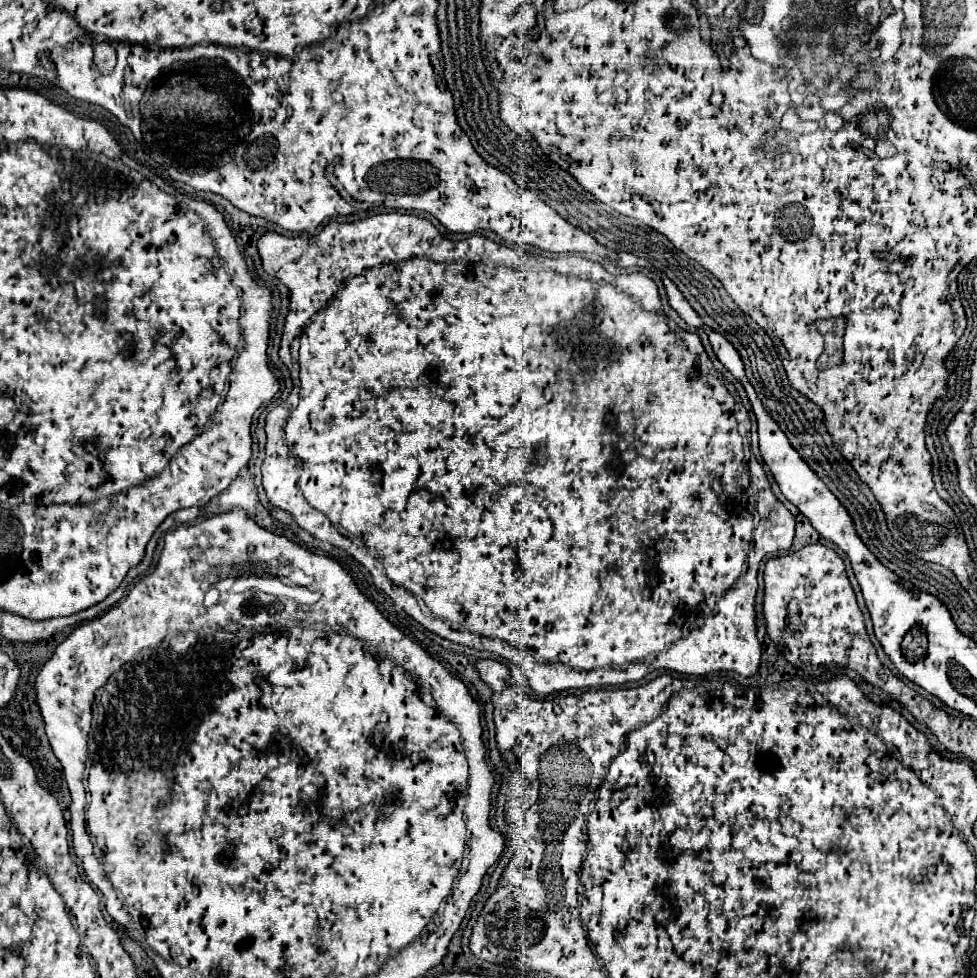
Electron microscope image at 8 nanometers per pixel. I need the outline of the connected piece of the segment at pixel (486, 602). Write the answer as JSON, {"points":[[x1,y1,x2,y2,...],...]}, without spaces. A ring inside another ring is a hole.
{"points":[[384,213,384,215,374,215,374,217,368,217,368,219,362,219,362,221,354,221,354,223,336,223,336,221,330,221,330,223,328,223,328,225,326,225,326,227,324,227,324,229,322,229,322,231,320,231,320,233,318,233,318,235,312,235,312,237,294,237,294,239,290,239,290,237,284,237,284,235,280,235,280,233,266,233,266,235,264,235,264,237,260,237,260,241,258,241,258,251,260,251,260,257,262,257,262,263,264,263,264,271,266,271,266,273,270,273,270,275,274,275,274,277,278,277,278,279,280,279,280,281,282,281,282,283,284,283,284,285,286,285,286,287,288,287,288,289,290,289,290,313,288,313,288,317,286,317,286,325,284,325,284,333,282,333,282,345,280,345,280,357,282,357,282,361,284,361,284,363,286,363,286,367,288,367,288,369,290,369,290,373,292,373,292,381,294,381,294,389,292,389,292,393,290,393,290,397,288,397,288,399,286,399,286,401,284,401,284,403,282,403,282,405,278,405,278,407,276,407,276,409,272,409,272,411,270,411,270,413,268,413,268,417,266,417,266,433,268,433,268,443,266,443,266,459,264,459,264,463,262,463,262,485,264,485,264,489,266,489,266,495,268,495,268,499,270,499,270,503,272,503,272,505,274,505,274,507,280,507,280,509,284,509,284,511,288,511,288,513,290,513,290,515,292,515,292,517,294,517,294,519,296,519,296,523,298,523,298,525,300,525,300,527,302,527,302,529,306,529,306,531,308,531,308,533,310,533,310,535,314,535,314,537,316,537,316,539,320,539,320,541,328,541,328,543,332,543,332,545,336,545,336,547,342,547,342,549,344,549,344,551,346,551,346,553,350,553,350,555,352,555,352,557,354,557,354,559,356,559,356,561,360,561,360,563,362,563,362,565,364,565,364,567,366,567,366,569,368,569,368,571,370,571,370,573,372,573,372,577,374,577,374,585,376,585,376,587,378,587,378,589,382,589,382,591,384,591,384,593,386,593,386,595,388,595,388,597,390,597,390,599,392,599,392,601,394,601,394,603,396,603,396,605,400,605,400,607,402,607,402,609,404,609,404,611,406,611,406,613,408,613,408,615,410,615,410,617,414,617,414,619,416,619,416,621,418,621,418,623,420,623,420,625,424,625,424,627,426,627,426,629,428,629,428,631,432,631,432,633,436,633,436,635,440,635,440,637,442,637,442,639,448,639,448,641,452,641,452,643,460,643,460,645,468,645,468,647,474,647,474,649,484,649,484,651,494,651,494,653,498,653,498,641,500,641,500,639,502,639,502,641,504,641,504,642,505,642,505,643,508,643,508,644,507,644,507,645,512,645,512,647,516,647,516,649,522,649,522,651,530,651,530,653,528,653,528,663,526,663,526,671,524,671,524,669,525,669,525,663,524,663,524,665,520,665,520,666,521,666,521,667,522,667,522,668,523,668,523,673,524,673,524,675,525,675,525,676,526,676,526,678,527,678,527,679,528,679,528,682,529,682,529,685,530,685,530,687,532,687,532,689,534,689,534,693,538,693,538,697,546,697,546,695,550,695,550,693,556,693,556,691,566,691,566,689,586,689,586,687,588,687,588,689,592,689,592,687,604,687,604,685,624,685,624,683,634,683,634,681,640,681,640,679,642,679,642,677,644,677,644,675,646,675,646,673,650,673,650,671,654,671,654,669,666,669,666,667,668,667,668,669,672,669,672,671,678,671,678,673,688,673,688,675,706,675,706,673,708,673,708,671,736,671,736,673,740,673,740,675,744,675,744,677,752,677,752,675,754,675,754,673,756,673,756,671,758,671,758,669,760,669,760,659,762,659,762,649,760,649,760,643,758,643,758,637,756,637,756,611,754,611,754,603,756,603,756,591,758,591,758,579,757,579,757,575,758,575,758,567,760,567,760,561,762,561,762,559,764,559,764,557,766,557,766,555,768,555,768,553,776,553,776,551,788,551,788,549,790,549,790,545,792,545,792,537,794,537,794,523,796,523,796,521,794,521,794,515,792,515,792,513,790,513,790,511,788,511,788,509,786,509,786,507,784,507,784,504,783,504,783,503,782,503,782,502,780,502,780,501,779,501,779,500,778,500,778,499,777,499,777,497,776,497,776,496,775,496,775,495,774,495,774,493,773,493,773,492,772,492,772,489,771,489,771,485,770,485,770,483,769,483,769,481,768,481,768,479,767,479,767,476,766,476,766,473,765,473,765,472,764,472,764,470,763,470,763,468,762,468,762,466,761,466,761,464,760,464,760,463,759,463,759,462,758,462,758,461,757,461,757,459,756,459,756,461,751,461,751,458,752,458,752,456,754,456,754,455,753,455,753,453,752,453,752,451,751,451,751,445,750,445,750,442,749,442,749,440,748,440,748,439,747,439,747,438,744,438,744,437,742,437,742,436,741,436,741,435,740,435,740,434,739,434,739,433,738,433,738,431,736,431,736,417,734,417,734,397,732,397,732,395,730,395,730,393,728,393,728,389,726,389,726,387,724,387,724,385,722,385,722,381,720,381,720,379,718,379,718,377,714,377,714,375,712,375,712,373,710,373,710,371,708,371,708,369,706,369,706,367,704,367,704,365,702,365,702,363,700,363,700,361,698,361,698,357,692,357,692,353,688,353,688,349,686,349,686,345,684,345,684,341,682,341,682,339,680,339,680,335,678,335,678,333,674,333,674,331,672,331,672,329,670,329,670,327,668,327,668,323,666,323,666,319,664,319,664,317,662,317,662,315,656,315,656,313,664,313,664,311,662,311,662,307,660,307,660,295,658,295,658,287,656,287,656,283,654,283,654,281,652,281,652,279,650,279,650,277,646,277,646,275,642,275,642,273,630,273,630,275,612,275,612,273,608,273,608,271,606,271,606,269,604,269,604,267,602,267,602,265,600,265,600,263,594,263,594,261,591,261,591,260,588,260,588,259,582,259,582,257,574,257,574,255,570,255,570,257,558,257,558,259,552,259,552,257,544,257,544,255,534,255,534,253,526,253,526,251,524,251,524,257,522,257,522,261,520,261,520,255,518,255,518,251,514,251,514,249,510,249,510,247,506,247,506,245,500,245,500,243,494,243,494,241,490,241,490,239,486,239,486,237,484,237,484,235,472,235,472,237,468,237,468,239,464,239,464,241,450,241,450,239,444,239,444,237,442,237,442,235,440,235,440,233,438,233,438,229,436,229,436,227,434,227,434,225,432,225,432,223,430,223,430,221,428,221,428,219,422,219,422,217,416,217,416,215,402,215,402,213],[298,335,300,335,300,359,298,359,298,361,300,361,300,379,298,379,298,361,296,361,296,359,292,359,292,355,290,355,290,343,292,343,292,341,294,341,294,337,298,337],[660,517,662,517,662,521,664,521,664,523,666,523,666,535,664,535,664,537,662,537,662,535,660,535,660,537,658,537,658,531,660,531],[652,535,656,535,656,537,654,537,654,541,650,541,650,545,652,545,652,543,654,543,654,549,650,549,650,551,654,551,654,555,650,555,650,551,648,551,648,545,646,545,646,543,648,543,648,541,642,541,642,537,646,537,646,539,648,539,648,537,652,537],[648,563,654,563,654,565,656,565,656,567,654,567,654,569,656,569,656,571,658,571,658,583,654,583,654,585,652,585,652,587,646,587,646,579,644,579,644,575,646,575,646,571,644,571,644,569,646,569,646,567,644,567,644,565,648,565],[668,645,672,645,672,647,670,647,670,649,668,649,668,651,664,651,664,653,660,653,660,657,648,657,648,655,652,655,652,653,658,653,658,651,662,651,662,649,666,649,666,647,668,647],[531,653,534,653,534,655,536,655,536,657,538,657,538,659,542,659,542,661,560,661,560,663,539,663,539,662,537,662,537,661,536,661,536,660,535,660,535,659,534,659,534,657,532,657,532,654,531,654],[616,665,624,665,624,669,598,669,598,667,616,667]]}

